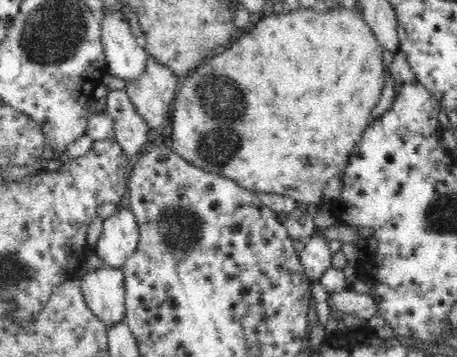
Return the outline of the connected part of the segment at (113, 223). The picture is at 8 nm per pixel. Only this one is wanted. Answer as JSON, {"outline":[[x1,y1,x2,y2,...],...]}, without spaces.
{"outline":[[129,208,120,209,103,221,103,230,93,253,102,259,105,267,121,268,136,251,139,237,135,215]]}

